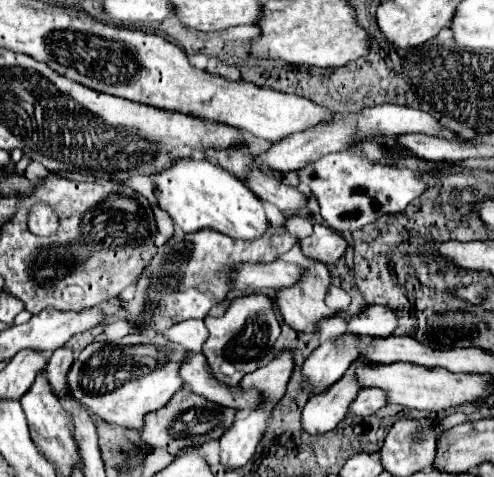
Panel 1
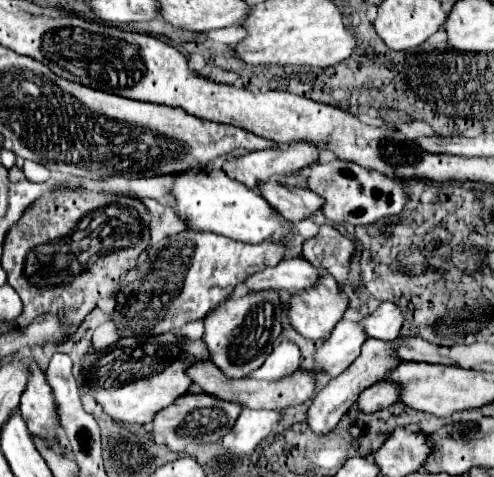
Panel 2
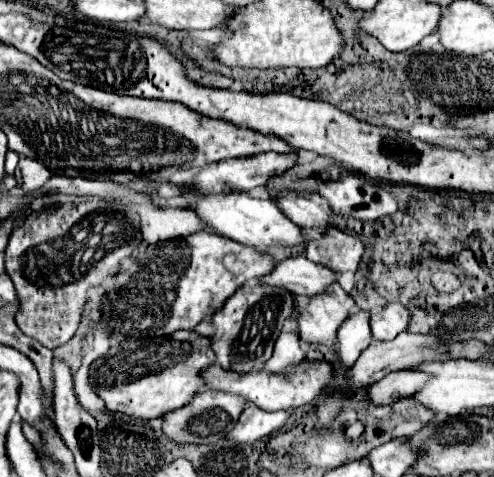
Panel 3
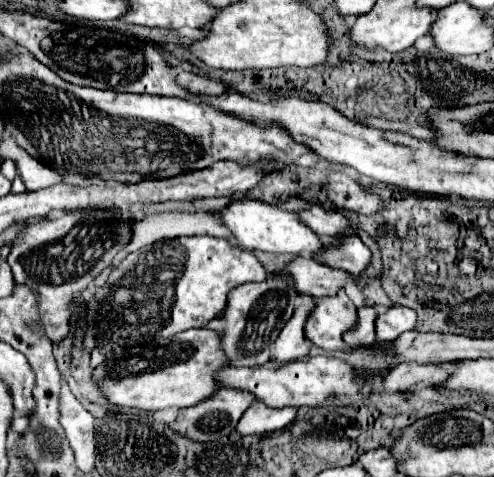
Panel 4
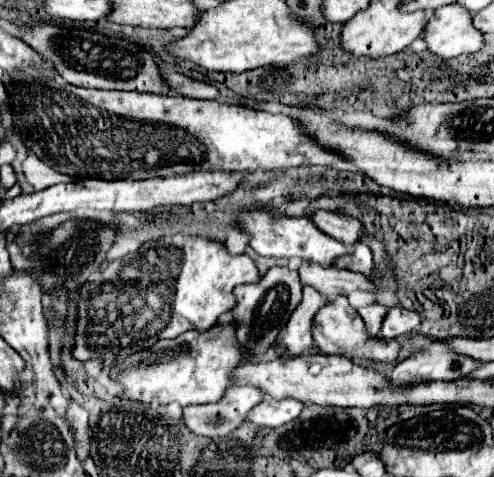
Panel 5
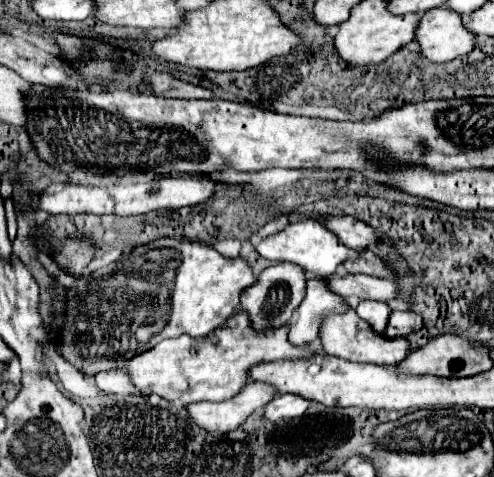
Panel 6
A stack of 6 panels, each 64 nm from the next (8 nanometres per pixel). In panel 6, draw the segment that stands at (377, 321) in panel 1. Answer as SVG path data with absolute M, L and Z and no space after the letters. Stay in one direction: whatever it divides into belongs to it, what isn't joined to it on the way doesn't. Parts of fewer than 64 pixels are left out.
M394 310L390 314L390 320L388 320L388 326L384 330L384 336L388 338L396 338L396 336L406 336L410 332L416 332L422 328L422 316L416 314L416 312L410 312L410 310Z

